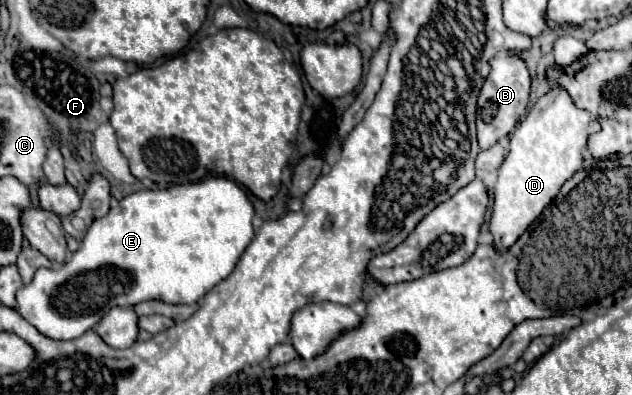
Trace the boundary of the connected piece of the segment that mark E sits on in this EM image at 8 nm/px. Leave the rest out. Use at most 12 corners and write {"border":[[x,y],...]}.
{"border":[[224,176],[132,192],[16,310],[72,340],[114,306],[194,304],[254,208]]}

